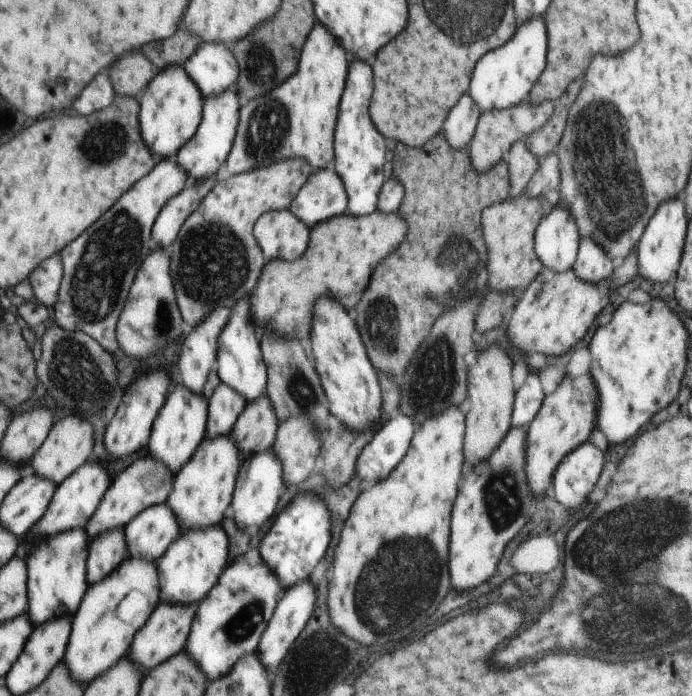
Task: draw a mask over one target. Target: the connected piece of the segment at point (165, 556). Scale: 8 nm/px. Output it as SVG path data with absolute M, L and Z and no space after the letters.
M205 526L183 531L156 559L159 570L159 602L189 606L198 604L213 588L223 573L227 558L227 538L221 526Z

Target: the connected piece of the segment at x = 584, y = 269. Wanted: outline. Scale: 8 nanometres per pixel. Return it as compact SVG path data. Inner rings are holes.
M583 236L571 269L579 280L597 284L611 276L614 265L615 262L603 252L603 248L599 248L599 244Z

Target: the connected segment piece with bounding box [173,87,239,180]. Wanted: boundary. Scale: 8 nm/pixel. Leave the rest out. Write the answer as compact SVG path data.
M225 88L221 94L211 96L205 100L202 109L202 120L199 121L197 132L185 145L178 150L173 159L179 164L179 168L187 174L187 179L203 180L213 174L217 175L219 166L223 164L225 156L229 154L231 140L235 134L237 126L237 92L230 88Z

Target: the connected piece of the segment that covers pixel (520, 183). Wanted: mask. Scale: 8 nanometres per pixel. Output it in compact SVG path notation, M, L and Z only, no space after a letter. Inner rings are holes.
M517 140L509 147L508 152L505 154L505 160L510 180L509 197L513 198L513 196L519 196L521 192L524 192L527 181L535 172L540 160L537 160L525 148L525 142L521 140Z

